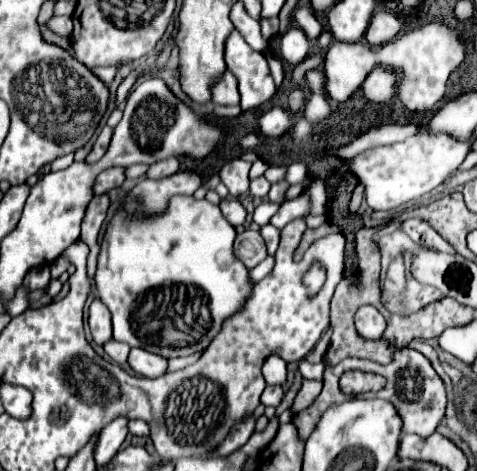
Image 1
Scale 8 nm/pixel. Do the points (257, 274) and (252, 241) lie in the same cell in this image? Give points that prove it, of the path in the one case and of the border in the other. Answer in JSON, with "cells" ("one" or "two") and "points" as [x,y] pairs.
{"cells":"two","points":[[249,271],[252,270],[252,268],[255,268],[258,264],[260,264],[262,260],[265,260],[267,258],[267,255]]}

